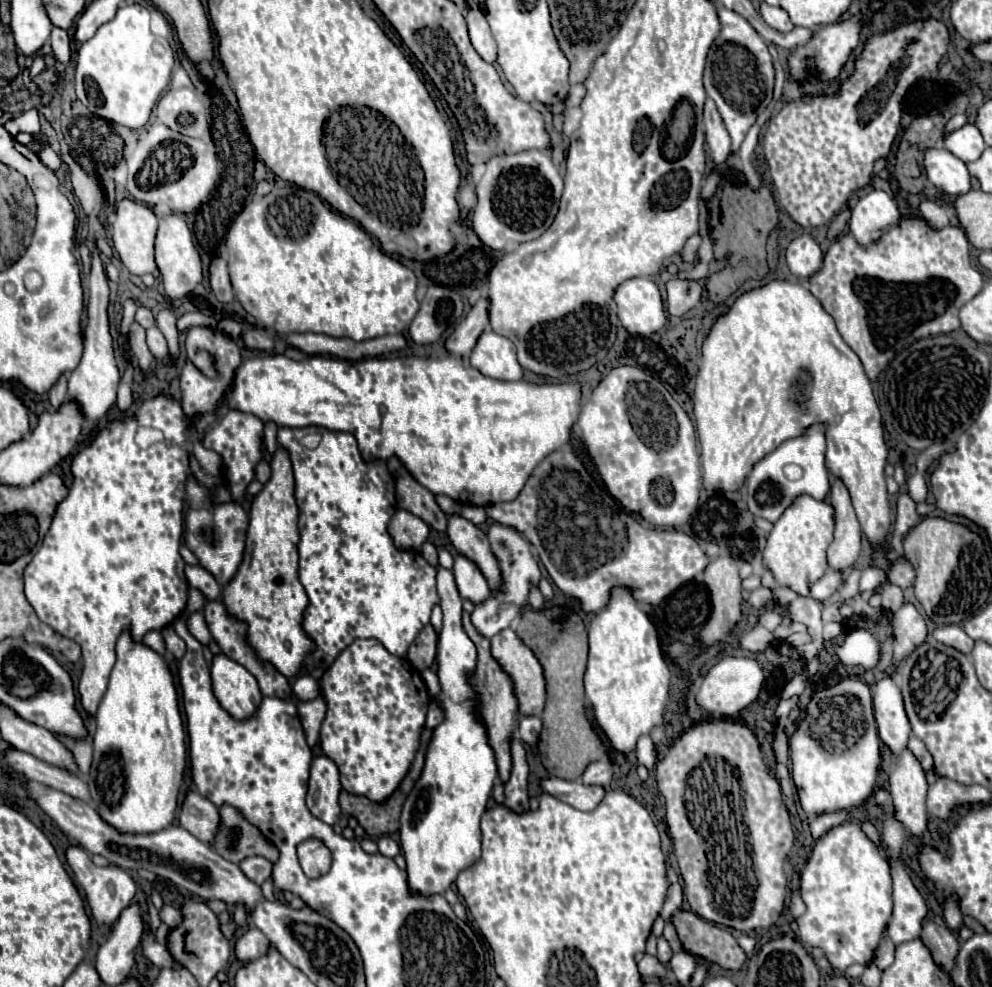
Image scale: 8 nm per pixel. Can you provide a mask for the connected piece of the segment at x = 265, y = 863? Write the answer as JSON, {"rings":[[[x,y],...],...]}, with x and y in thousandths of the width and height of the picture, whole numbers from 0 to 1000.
{"rings":[[[253,867],[253,869],[247,869],[241,877],[243,877],[245,886],[247,886],[251,892],[259,894],[261,898],[273,888],[273,879],[275,879],[275,875],[273,875],[271,871],[267,871],[265,867]]]}

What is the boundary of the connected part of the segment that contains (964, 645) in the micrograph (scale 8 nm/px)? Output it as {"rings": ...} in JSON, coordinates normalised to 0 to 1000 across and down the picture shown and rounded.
{"rings":[[[957,632],[957,634],[945,634],[941,638],[941,646],[955,652],[955,655],[961,655],[965,659],[969,659],[971,663],[977,665],[979,657],[981,657],[981,646],[977,646],[973,642],[973,638],[965,632]]]}

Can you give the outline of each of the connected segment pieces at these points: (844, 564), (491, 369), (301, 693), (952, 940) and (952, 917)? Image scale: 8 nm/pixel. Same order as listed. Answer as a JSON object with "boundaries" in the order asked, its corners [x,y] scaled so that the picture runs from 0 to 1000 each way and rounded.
{"boundaries":[[[[838,484],[836,507],[842,515],[842,547],[834,557],[834,569],[836,578],[850,580],[860,573],[868,559],[868,533],[858,513],[856,498],[844,484]]],[[[489,334],[475,357],[475,371],[497,385],[519,387],[527,383],[527,373],[521,365],[521,353],[509,340]]],[[[299,687],[297,693],[295,693],[295,703],[303,711],[309,711],[309,709],[320,707],[322,701],[324,701],[322,691],[303,691],[303,687]]],[[[932,934],[930,944],[928,944],[928,952],[932,954],[932,958],[936,958],[941,973],[951,981],[951,983],[961,983],[961,979],[965,977],[965,963],[967,963],[967,954],[963,948],[959,948],[959,944],[955,940],[947,940],[943,934]]],[[[963,910],[953,912],[953,934],[955,934],[955,940],[959,944],[965,944],[969,940],[969,932],[971,932],[971,928],[969,928],[965,916],[963,916]]]]}

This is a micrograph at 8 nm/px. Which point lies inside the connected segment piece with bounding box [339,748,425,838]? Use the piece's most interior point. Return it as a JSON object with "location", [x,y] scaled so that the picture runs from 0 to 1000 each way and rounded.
{"location":[380,829]}

